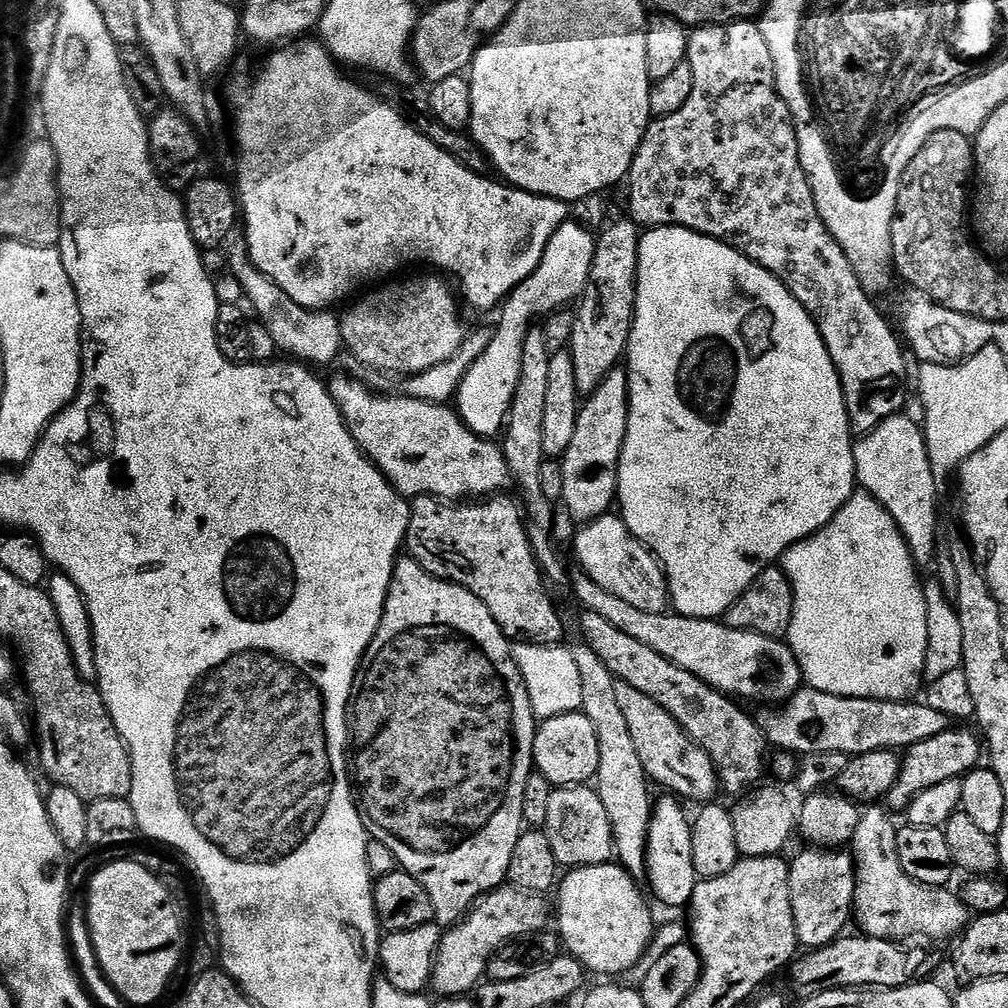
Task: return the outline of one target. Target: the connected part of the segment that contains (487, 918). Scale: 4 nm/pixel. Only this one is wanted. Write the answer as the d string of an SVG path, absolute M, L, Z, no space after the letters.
M501 886L489 892L487 896L481 896L459 924L449 927L443 933L440 945L437 946L435 964L432 967L431 987L436 987L441 997L469 995L485 979L488 963L505 944L545 931L548 904L544 900L546 899L543 895L533 894L513 886Z

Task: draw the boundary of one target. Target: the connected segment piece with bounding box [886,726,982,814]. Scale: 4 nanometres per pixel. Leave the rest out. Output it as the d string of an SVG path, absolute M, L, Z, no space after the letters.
M950 726L942 734L907 749L900 762L898 778L886 798L887 807L896 814L907 813L910 802L915 796L922 794L922 790L930 790L930 786L938 786L938 782L960 780L977 767L982 760L982 740L973 732L968 728Z

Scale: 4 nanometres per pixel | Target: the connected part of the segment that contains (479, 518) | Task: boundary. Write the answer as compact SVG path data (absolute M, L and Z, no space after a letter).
M496 494L479 502L445 502L434 496L415 497L410 504L412 513L406 548L412 551L409 552L411 559L418 561L432 576L473 592L484 603L486 610L490 610L494 622L498 622L505 636L516 642L556 646L563 641L560 639L564 636L564 624L532 553L521 505L513 500L507 500L504 494Z

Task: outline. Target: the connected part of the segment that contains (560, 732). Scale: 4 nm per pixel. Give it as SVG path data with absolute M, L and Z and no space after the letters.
M571 712L543 721L536 729L532 762L535 771L554 786L584 786L598 770L598 734L584 713Z

